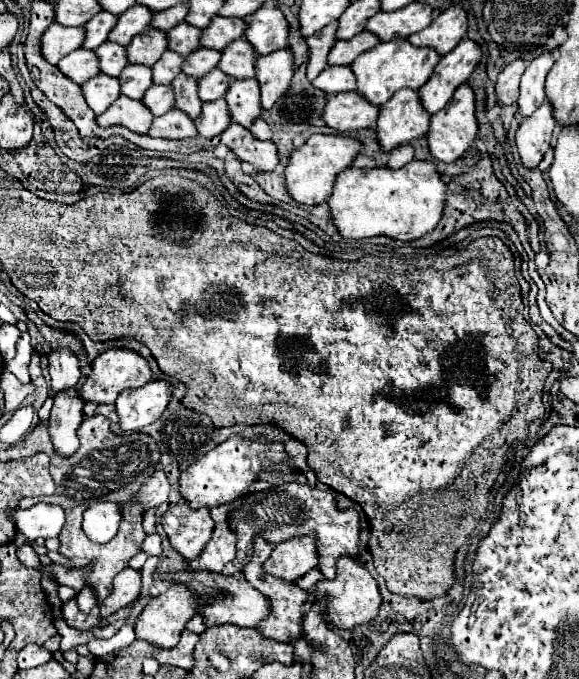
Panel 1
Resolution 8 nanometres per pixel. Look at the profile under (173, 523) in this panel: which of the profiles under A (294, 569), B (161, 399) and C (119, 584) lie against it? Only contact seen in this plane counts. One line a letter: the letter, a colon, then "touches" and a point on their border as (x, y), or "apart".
A: apart
B: apart
C: apart

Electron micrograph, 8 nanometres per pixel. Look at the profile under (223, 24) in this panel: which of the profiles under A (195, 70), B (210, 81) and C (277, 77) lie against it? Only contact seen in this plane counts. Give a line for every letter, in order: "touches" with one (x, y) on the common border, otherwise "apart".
A: touches (210, 48)
B: apart
C: apart

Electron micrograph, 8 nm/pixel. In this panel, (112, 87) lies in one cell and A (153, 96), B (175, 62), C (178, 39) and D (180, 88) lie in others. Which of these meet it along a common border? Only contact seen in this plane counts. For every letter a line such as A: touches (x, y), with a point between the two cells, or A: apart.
A: apart
B: apart
C: apart
D: apart

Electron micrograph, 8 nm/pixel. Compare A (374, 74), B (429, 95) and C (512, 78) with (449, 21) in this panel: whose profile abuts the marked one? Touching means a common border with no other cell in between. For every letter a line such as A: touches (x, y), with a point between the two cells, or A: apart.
A: touches (423, 47)
B: touches (453, 47)
C: apart

